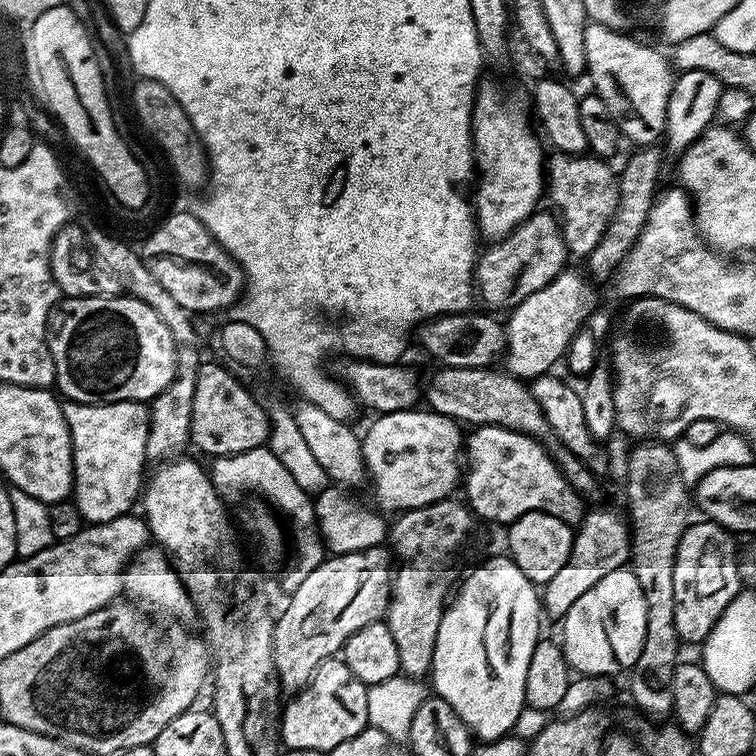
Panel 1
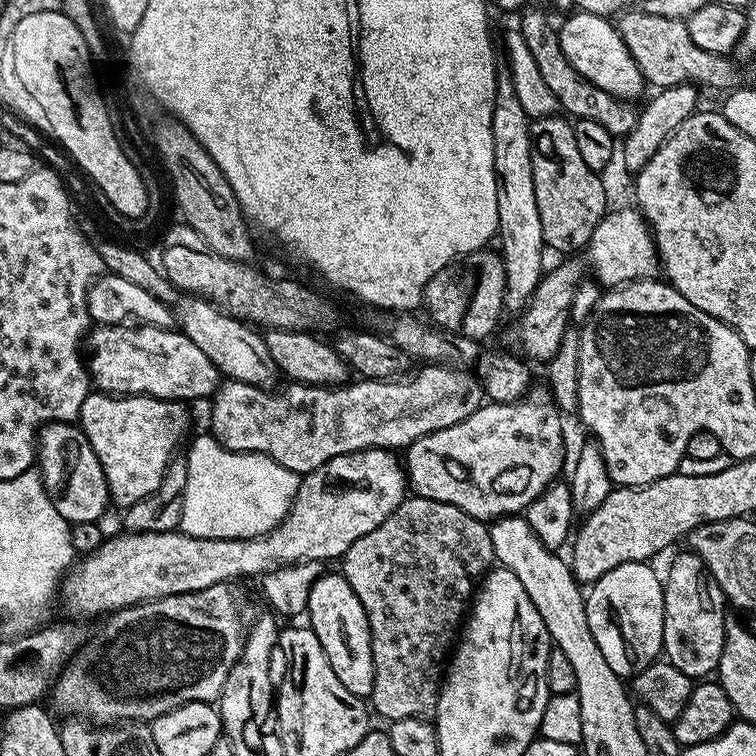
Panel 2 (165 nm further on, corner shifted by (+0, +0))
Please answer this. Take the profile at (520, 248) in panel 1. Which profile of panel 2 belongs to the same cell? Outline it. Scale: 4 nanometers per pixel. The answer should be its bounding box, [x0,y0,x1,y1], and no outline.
[423,248,505,341]

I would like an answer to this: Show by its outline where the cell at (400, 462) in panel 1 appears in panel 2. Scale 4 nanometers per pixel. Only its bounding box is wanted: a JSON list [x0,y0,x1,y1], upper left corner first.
[58,448,406,617]

